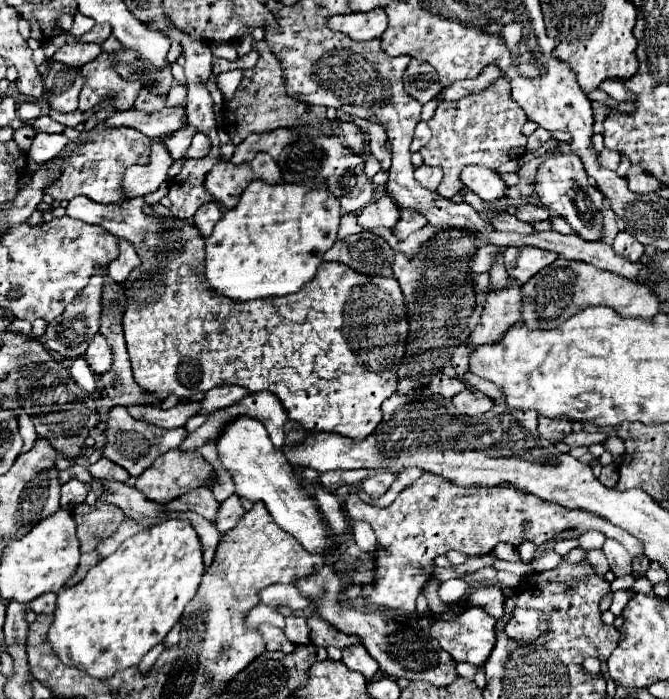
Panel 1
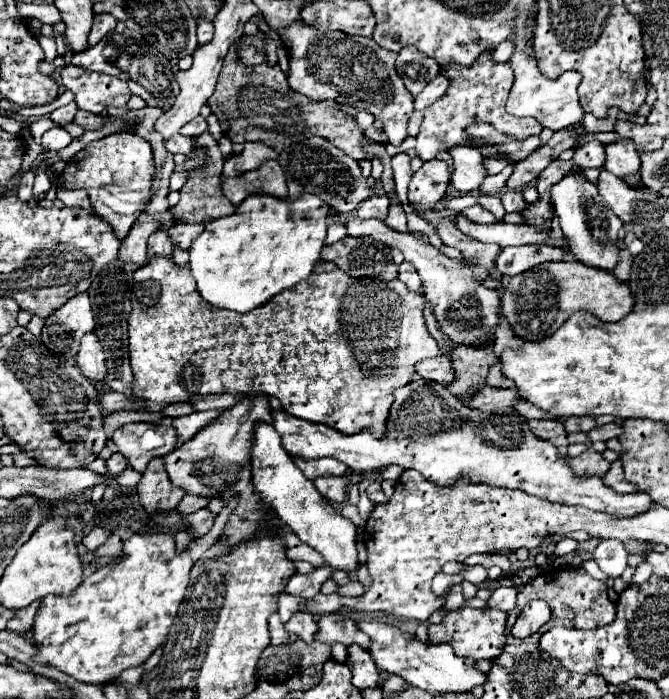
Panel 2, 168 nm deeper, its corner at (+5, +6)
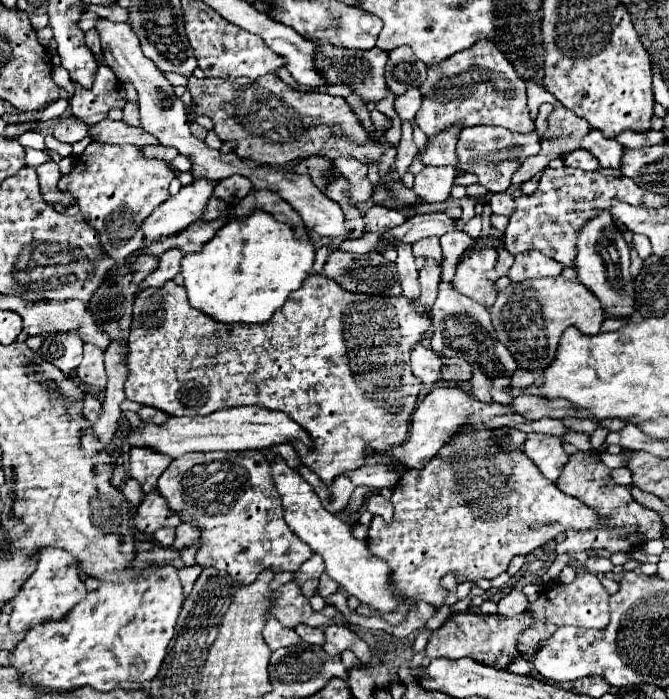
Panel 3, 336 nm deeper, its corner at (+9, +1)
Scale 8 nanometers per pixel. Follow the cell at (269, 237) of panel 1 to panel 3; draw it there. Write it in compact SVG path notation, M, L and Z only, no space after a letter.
M254 210L244 220L226 222L212 240L208 240L202 250L186 254L182 258L182 276L188 300L194 308L204 310L218 322L224 324L262 324L272 318L272 314L286 302L288 294L298 290L306 276L312 272L314 264L314 242L310 230L298 238L290 224L278 222L272 214L264 210Z

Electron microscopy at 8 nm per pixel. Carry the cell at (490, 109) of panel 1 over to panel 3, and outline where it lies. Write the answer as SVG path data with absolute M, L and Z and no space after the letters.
M490 40L476 42L476 46L458 52L456 56L450 56L436 66L430 66L428 78L420 90L424 92L424 102L414 120L428 138L444 132L454 124L462 128L476 124L500 124L522 134L534 131L534 123L532 118L528 118L526 108L524 80L518 76L510 60Z

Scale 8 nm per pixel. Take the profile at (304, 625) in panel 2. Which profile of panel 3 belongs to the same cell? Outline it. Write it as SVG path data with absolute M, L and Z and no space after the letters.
M298 624L294 630L308 644L316 644L316 646L322 646L324 644L324 634L322 634L320 628L312 628L308 624Z

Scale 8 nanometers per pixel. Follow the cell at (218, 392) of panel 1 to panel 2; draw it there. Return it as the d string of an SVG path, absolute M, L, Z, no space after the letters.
M172 403L160 411L162 417L182 417L182 415L190 415L190 413L194 413L194 407L190 403Z

